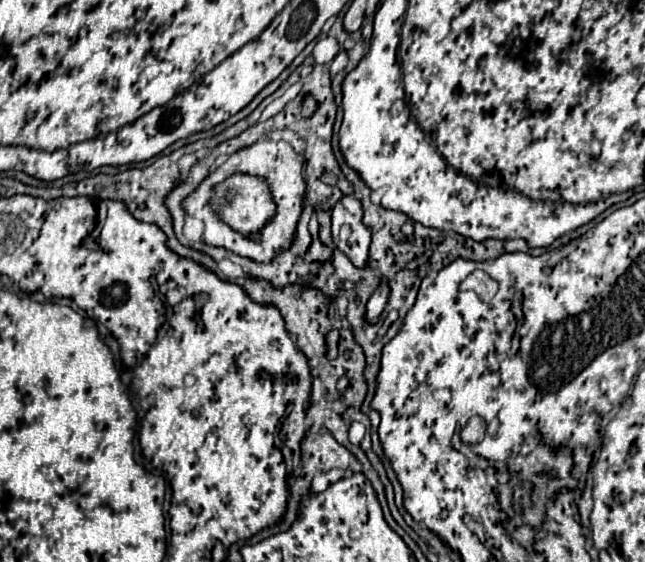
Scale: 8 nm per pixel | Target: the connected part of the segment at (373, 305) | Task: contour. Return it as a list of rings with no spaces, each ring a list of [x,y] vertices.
[[[379,284],[379,288],[373,292],[369,298],[369,302],[367,302],[367,312],[365,312],[365,316],[367,316],[371,322],[375,322],[375,320],[379,318],[379,314],[383,312],[387,300],[389,300],[389,286],[387,286],[387,284]]]

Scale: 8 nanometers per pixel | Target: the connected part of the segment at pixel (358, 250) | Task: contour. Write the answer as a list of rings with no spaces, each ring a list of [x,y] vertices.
[[[343,196],[331,212],[331,234],[335,246],[357,268],[365,268],[369,260],[371,230],[363,222],[363,206],[355,196]]]

